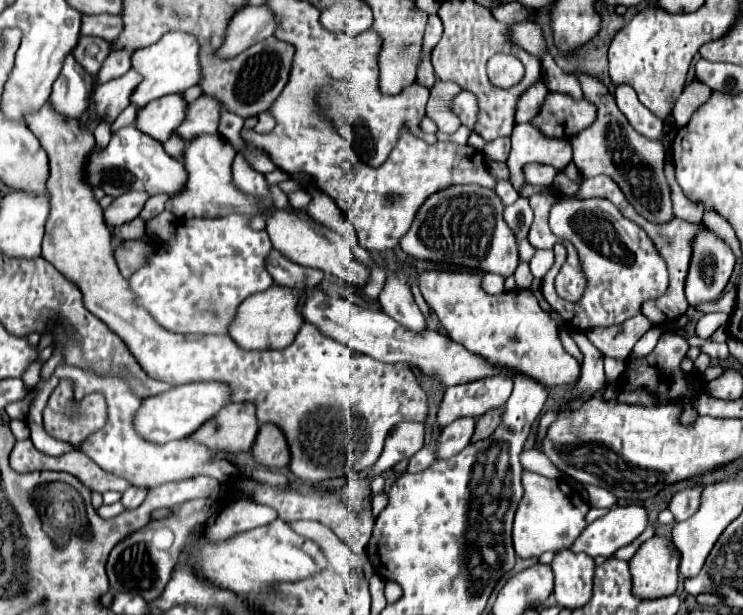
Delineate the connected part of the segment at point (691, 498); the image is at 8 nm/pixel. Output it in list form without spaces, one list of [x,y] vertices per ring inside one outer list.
[[[693,485],[673,495],[669,503],[669,511],[675,515],[675,521],[685,521],[691,515],[695,515],[695,511],[699,509],[701,491],[703,491],[703,485]]]

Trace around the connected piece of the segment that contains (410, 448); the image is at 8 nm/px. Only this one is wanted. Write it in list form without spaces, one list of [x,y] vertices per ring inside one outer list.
[[[403,421],[399,425],[395,425],[395,429],[391,431],[391,435],[385,441],[385,449],[383,449],[381,457],[373,465],[371,475],[379,475],[379,473],[391,469],[393,465],[397,465],[401,459],[413,457],[423,447],[423,435],[425,435],[423,423]]]

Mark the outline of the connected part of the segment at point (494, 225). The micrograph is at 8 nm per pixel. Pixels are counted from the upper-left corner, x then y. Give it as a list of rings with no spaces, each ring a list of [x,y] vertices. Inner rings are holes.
[[[475,185],[445,187],[443,191],[437,191],[437,195],[429,195],[423,201],[413,225],[407,235],[403,235],[401,249],[409,257],[509,277],[519,265],[519,251],[515,235],[503,219],[503,209],[505,205],[493,189]]]

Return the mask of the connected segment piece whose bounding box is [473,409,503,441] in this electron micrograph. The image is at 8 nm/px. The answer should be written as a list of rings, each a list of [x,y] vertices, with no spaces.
[[[495,409],[495,411],[487,411],[487,415],[481,415],[477,425],[475,425],[475,435],[473,435],[473,441],[479,441],[479,439],[487,439],[501,423],[501,409]]]

